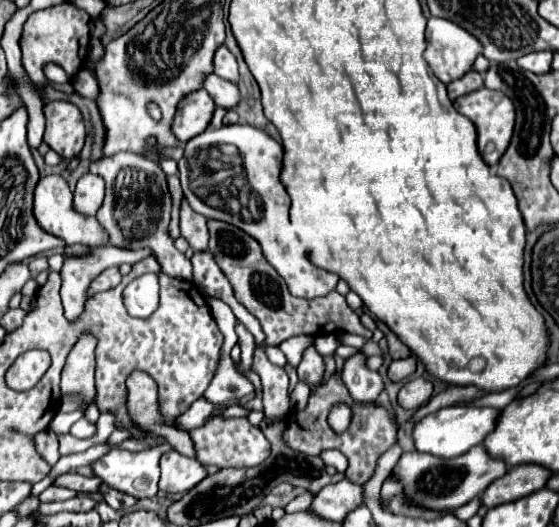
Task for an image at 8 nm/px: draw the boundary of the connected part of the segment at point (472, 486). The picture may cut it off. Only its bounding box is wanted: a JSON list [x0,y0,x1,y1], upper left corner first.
[395,446,507,510]

